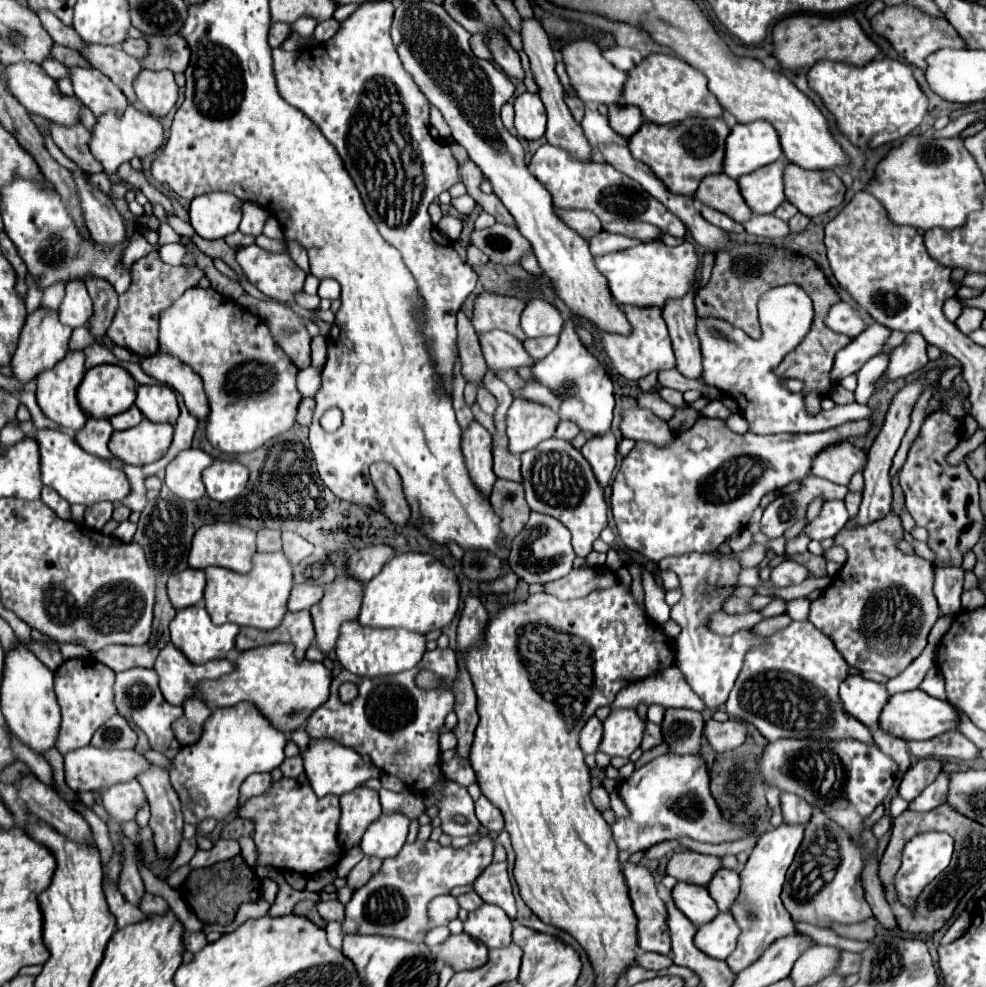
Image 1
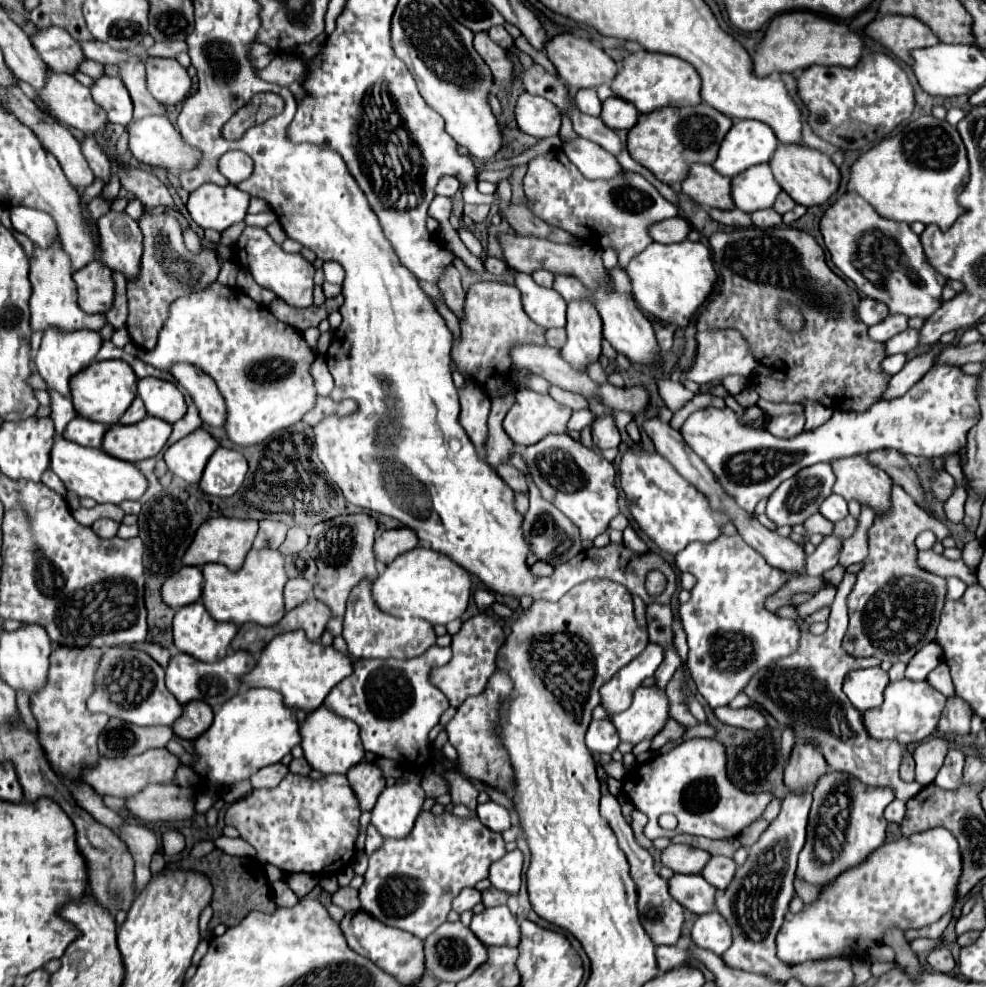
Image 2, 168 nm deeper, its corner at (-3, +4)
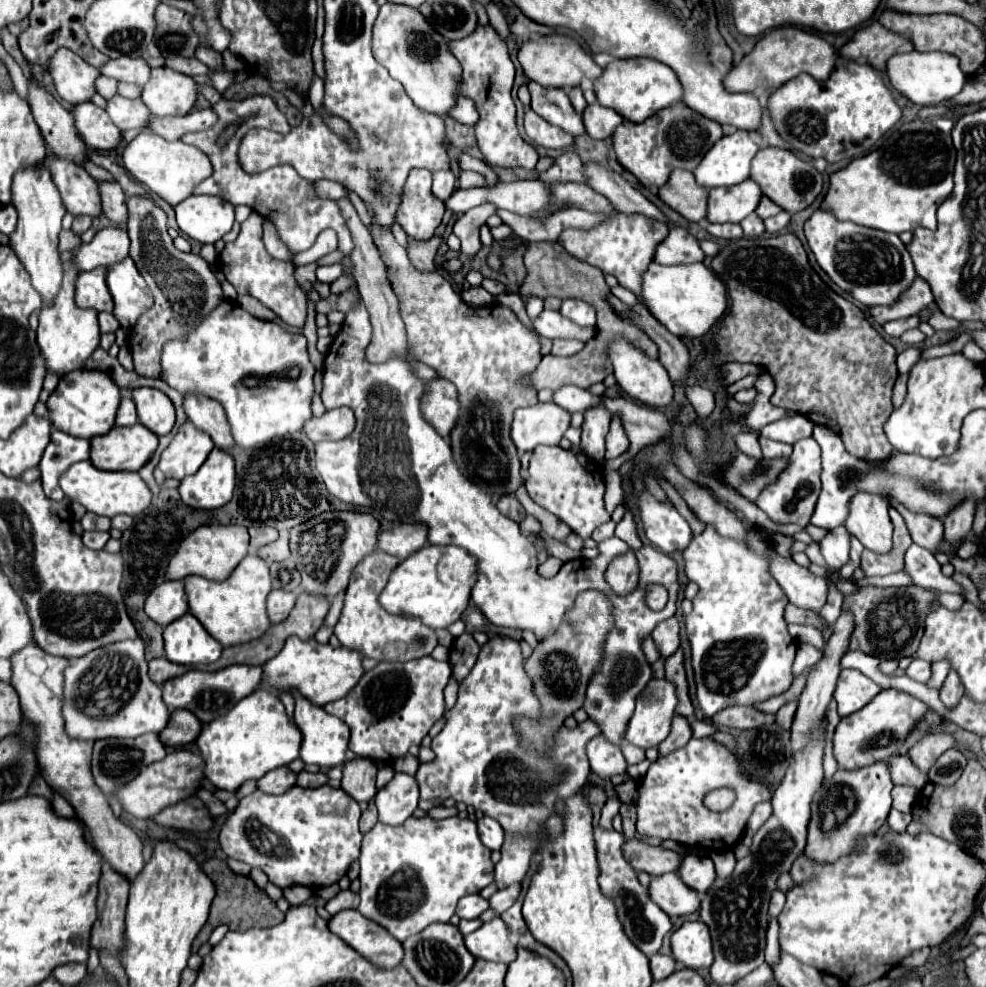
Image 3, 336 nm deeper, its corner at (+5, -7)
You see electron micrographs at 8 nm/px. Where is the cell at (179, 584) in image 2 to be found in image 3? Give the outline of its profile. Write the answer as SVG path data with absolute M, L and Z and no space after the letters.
M167 580L161 586L157 586L145 602L145 612L151 620L155 620L161 626L171 624L179 616L183 616L189 610L185 588L181 580Z

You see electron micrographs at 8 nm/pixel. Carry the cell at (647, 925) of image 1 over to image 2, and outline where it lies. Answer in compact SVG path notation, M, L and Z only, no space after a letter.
M603 795L601 797L601 815L603 819L609 823L609 827L613 829L617 841L619 841L619 849L625 853L629 867L631 867L631 877L637 885L637 907L639 907L639 919L643 929L647 931L647 935L653 939L655 945L675 945L679 935L681 935L681 925L683 925L683 907L673 901L673 897L669 895L667 889L667 881L661 879L657 875L657 871L653 869L653 857L647 849L643 849L635 835L631 825L625 821L625 817L621 815L621 805L617 803L617 799L613 795Z

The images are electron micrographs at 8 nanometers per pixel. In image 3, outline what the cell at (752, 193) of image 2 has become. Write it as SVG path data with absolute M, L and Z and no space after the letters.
M745 180L735 188L709 190L707 222L741 222L759 206L763 192L755 180Z

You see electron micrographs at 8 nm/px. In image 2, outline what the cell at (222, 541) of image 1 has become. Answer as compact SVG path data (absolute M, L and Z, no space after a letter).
M215 517L205 521L195 537L193 543L187 547L187 553L183 555L183 565L195 565L203 567L205 563L223 563L229 569L241 569L245 555L249 553L253 539L257 535L257 521L253 519L235 519L235 517Z

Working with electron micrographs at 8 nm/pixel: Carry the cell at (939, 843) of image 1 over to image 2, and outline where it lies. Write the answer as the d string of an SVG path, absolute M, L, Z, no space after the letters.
M935 827L909 837L899 837L891 843L883 843L875 853L867 857L861 865L855 865L827 885L821 887L819 897L803 905L799 913L787 913L785 921L777 935L777 957L783 963L803 963L809 959L827 959L833 955L841 955L845 949L851 951L851 957L863 959L871 949L883 947L883 937L887 929L921 929L939 921L945 913L949 913L955 905L957 883L961 877L961 851L957 839L945 829Z

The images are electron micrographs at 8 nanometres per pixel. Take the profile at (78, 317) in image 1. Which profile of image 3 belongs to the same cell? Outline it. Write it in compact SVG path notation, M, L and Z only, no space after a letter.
M105 268L81 272L75 282L75 304L95 312L113 312L113 300L105 284Z

